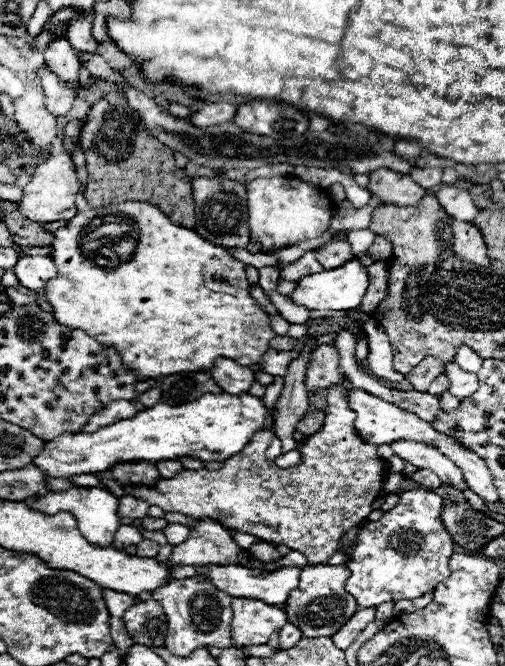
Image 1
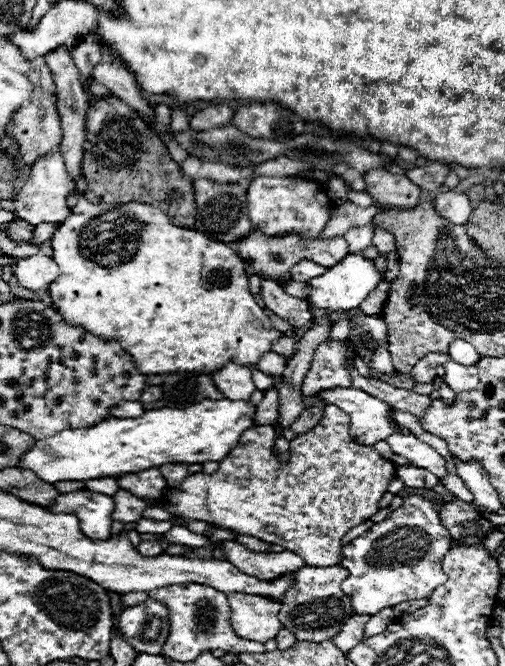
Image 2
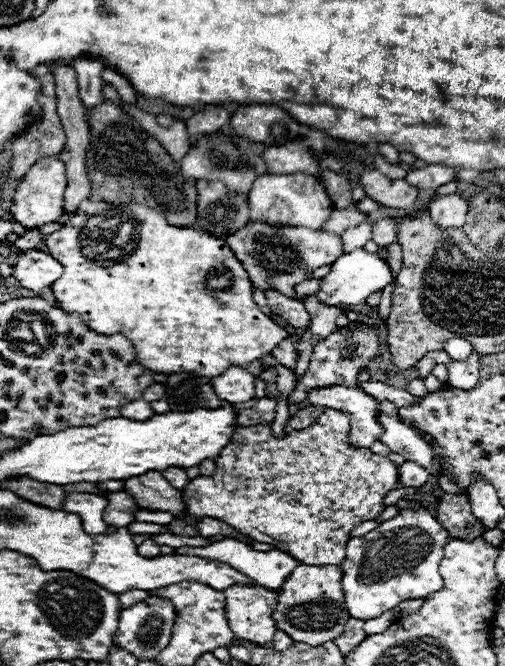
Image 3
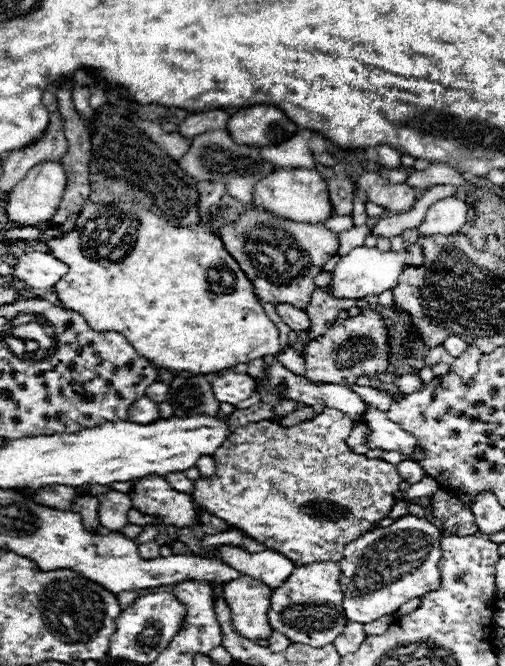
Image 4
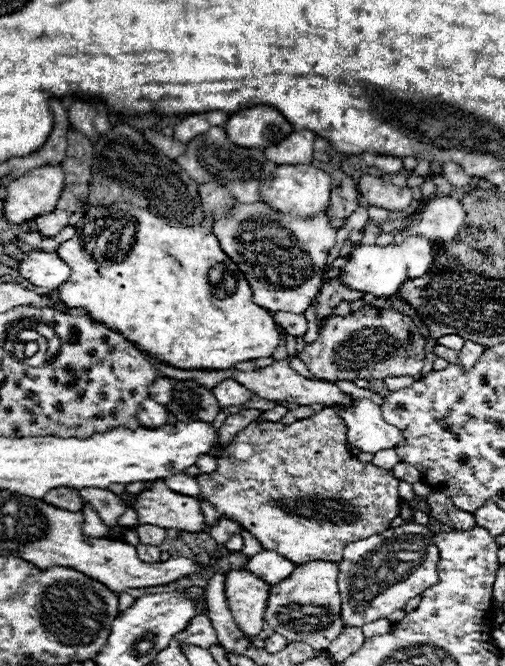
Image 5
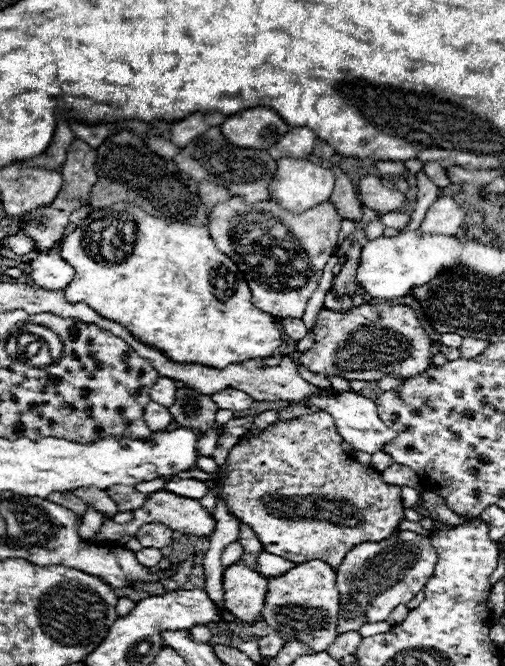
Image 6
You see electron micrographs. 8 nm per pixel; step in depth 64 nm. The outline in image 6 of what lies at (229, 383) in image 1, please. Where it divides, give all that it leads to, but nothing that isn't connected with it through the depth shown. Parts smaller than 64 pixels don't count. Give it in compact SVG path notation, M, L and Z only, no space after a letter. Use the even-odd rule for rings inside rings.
M222 390L220 394L214 394L212 400L220 410L232 410L232 412L246 412L254 398L248 398L248 394L242 394L240 390Z

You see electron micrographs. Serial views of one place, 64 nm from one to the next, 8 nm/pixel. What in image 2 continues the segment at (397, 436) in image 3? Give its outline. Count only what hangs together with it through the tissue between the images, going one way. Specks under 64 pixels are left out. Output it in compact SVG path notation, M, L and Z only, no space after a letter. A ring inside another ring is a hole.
M396 424L396 430L398 430L396 434L390 434L386 438L394 454L404 456L408 462L416 466L424 466L426 470L432 470L432 474L436 474L438 478L446 474L446 462L434 448L430 448L428 444L424 444L414 434L410 434L406 428L400 428L398 424Z

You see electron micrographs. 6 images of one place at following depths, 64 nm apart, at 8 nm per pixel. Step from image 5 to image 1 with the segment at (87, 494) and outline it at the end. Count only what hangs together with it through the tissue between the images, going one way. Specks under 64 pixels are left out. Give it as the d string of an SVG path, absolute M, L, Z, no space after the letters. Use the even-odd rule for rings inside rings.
M120 496L118 502L120 502L118 516L120 518L130 518L130 520L144 518L148 514L148 508L150 508L148 502L144 502L140 498L132 498L132 496Z

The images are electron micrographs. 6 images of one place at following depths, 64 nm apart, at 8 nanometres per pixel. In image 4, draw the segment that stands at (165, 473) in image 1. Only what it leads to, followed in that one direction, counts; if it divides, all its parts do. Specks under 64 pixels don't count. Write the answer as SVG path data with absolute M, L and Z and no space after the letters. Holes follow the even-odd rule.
M168 474L166 482L176 492L184 492L184 494L192 494L194 492L194 482L190 478L186 478L186 474Z

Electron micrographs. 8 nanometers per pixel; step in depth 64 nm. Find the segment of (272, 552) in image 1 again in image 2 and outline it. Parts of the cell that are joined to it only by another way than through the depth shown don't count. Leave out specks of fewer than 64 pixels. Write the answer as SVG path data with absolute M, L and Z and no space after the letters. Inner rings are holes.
M237 534L237 542L243 544L246 548L250 548L250 550L256 550L256 552L272 552L268 548L268 544L262 544L252 536Z

